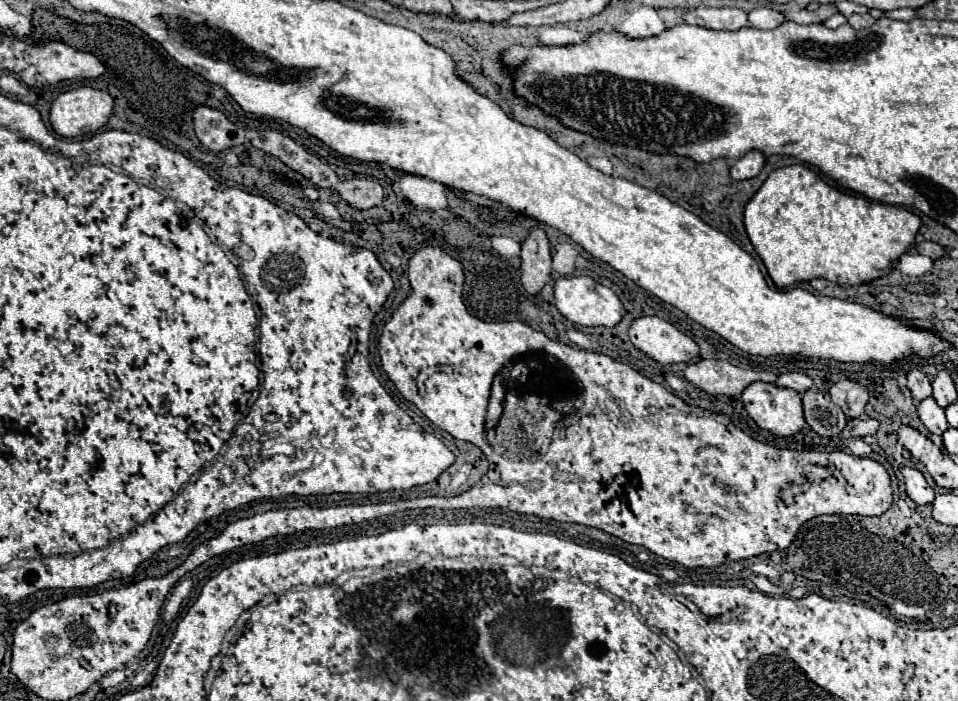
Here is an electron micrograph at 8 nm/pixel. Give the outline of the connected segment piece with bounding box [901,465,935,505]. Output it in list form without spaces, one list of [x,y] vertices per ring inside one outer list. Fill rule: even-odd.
[[[905,465],[905,467],[901,467],[901,473],[905,477],[905,491],[917,505],[925,505],[935,499],[935,491],[929,487],[929,483],[925,481],[921,471]]]

